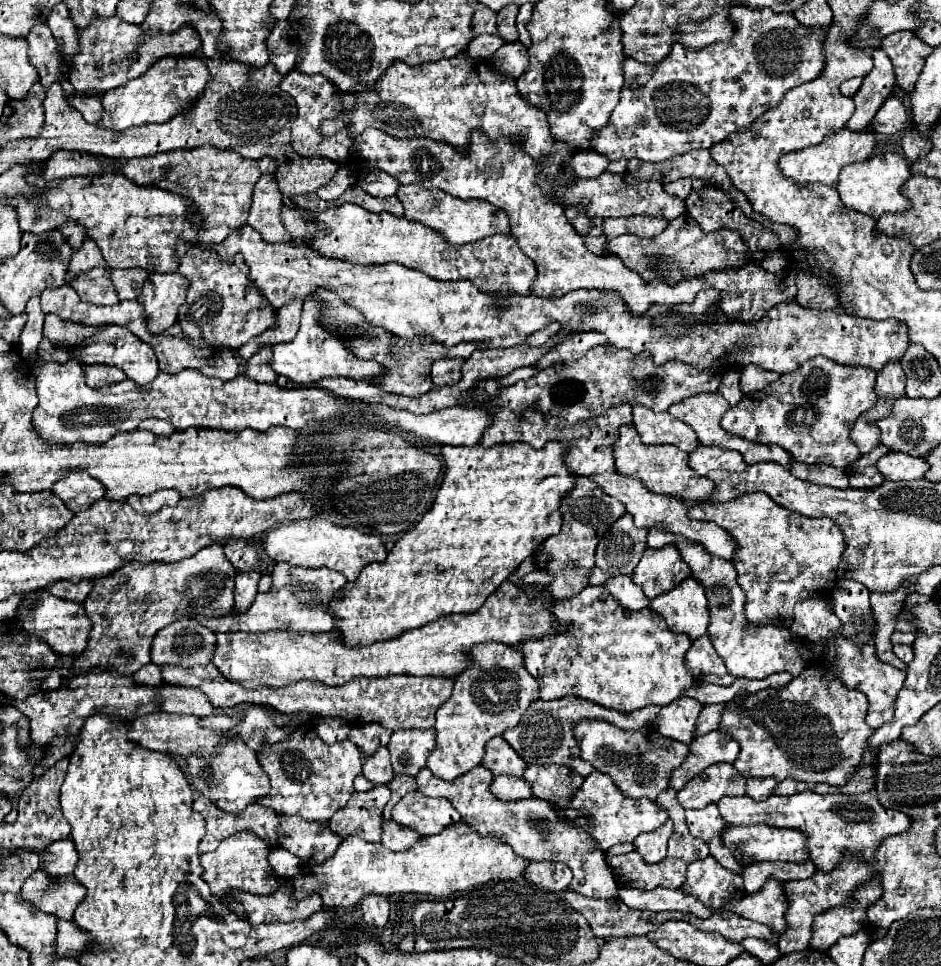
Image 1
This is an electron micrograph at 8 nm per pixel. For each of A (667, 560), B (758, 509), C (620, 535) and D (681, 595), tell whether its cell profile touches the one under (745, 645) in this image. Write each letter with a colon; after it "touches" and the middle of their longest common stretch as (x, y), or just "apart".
A: touches (678, 552)
B: touches (744, 607)
C: touches (645, 539)
D: touches (706, 600)

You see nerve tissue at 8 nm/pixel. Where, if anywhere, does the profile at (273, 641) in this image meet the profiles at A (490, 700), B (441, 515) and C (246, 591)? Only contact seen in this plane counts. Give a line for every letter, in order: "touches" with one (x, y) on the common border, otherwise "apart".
A: touches (478, 643)
B: touches (419, 626)
C: apart

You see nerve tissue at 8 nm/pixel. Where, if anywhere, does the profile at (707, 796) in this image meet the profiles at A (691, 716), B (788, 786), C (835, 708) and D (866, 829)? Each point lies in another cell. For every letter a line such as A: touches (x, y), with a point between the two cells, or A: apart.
A: apart
B: apart
C: touches (738, 771)
D: touches (730, 796)

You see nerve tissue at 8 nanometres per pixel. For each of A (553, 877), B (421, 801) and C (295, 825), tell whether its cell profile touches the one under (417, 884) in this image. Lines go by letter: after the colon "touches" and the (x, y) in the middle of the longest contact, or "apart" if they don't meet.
A: touches (524, 869)
B: touches (441, 830)
C: touches (326, 861)

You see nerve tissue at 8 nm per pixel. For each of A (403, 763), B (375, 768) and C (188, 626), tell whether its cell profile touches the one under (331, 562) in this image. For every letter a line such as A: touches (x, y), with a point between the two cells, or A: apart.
A: apart
B: apart
C: apart

